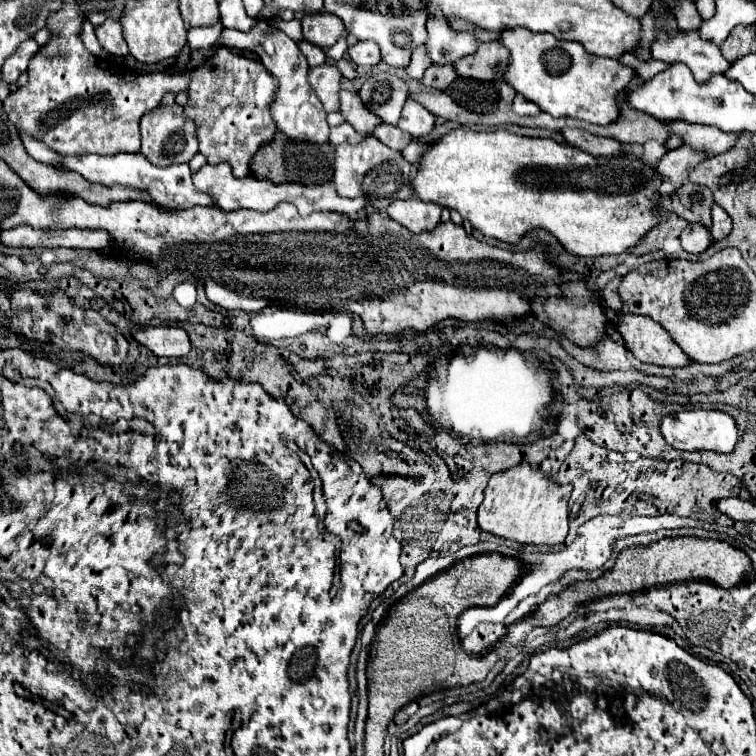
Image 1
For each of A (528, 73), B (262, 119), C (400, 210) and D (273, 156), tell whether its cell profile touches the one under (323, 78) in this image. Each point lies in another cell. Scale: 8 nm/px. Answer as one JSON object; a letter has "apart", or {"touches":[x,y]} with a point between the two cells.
{"A":"apart","B":"apart","C":"apart","D":"apart"}

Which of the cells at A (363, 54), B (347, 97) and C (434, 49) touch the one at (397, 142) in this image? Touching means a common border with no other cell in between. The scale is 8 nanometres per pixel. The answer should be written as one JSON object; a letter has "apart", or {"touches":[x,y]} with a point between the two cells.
{"A":"apart","B":{"touches":[375,127]},"C":"apart"}

